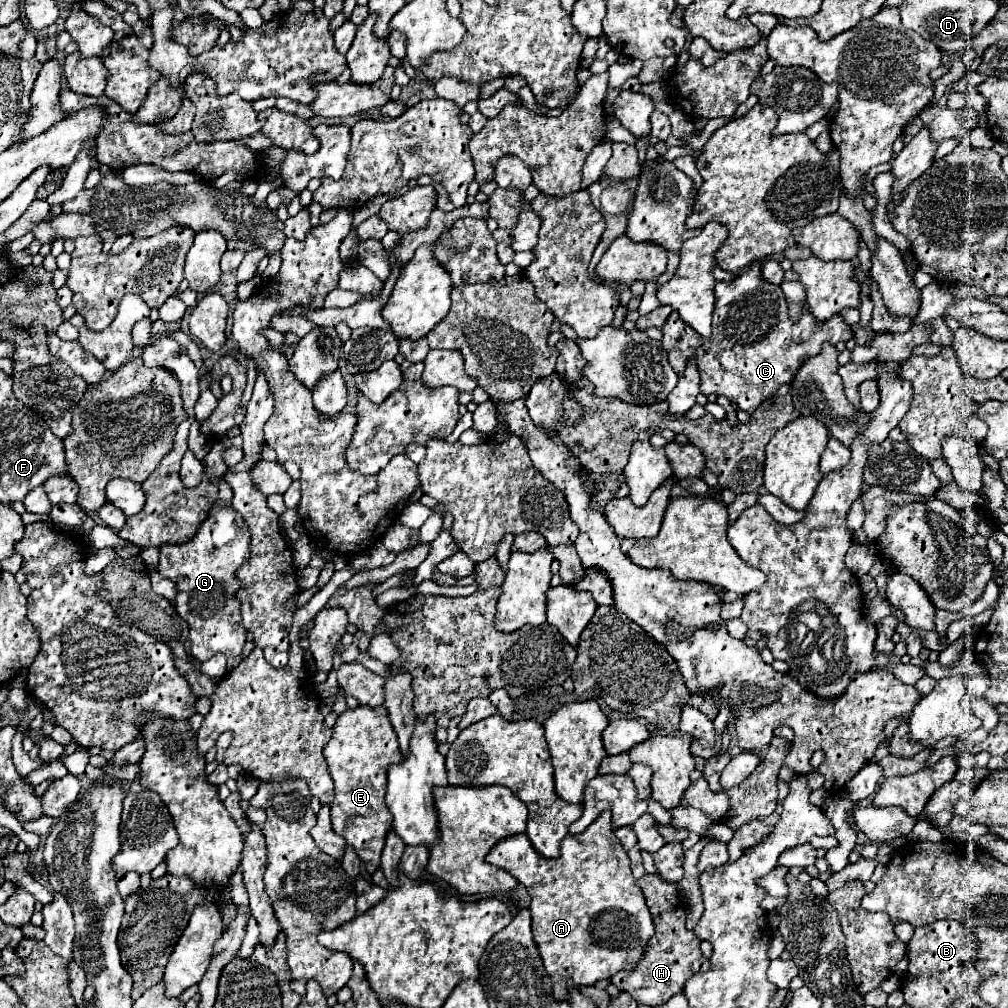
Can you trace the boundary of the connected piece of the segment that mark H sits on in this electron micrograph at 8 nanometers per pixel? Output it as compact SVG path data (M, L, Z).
M650 873L640 877L636 885L646 897L646 905L652 913L656 933L654 937L650 937L644 955L636 963L636 967L632 971L618 971L610 981L620 991L628 991L638 1003L656 1007L660 1003L666 1003L674 993L680 993L684 983L694 973L706 971L710 967L710 961L700 953L700 939L686 929L686 911L678 895L678 885Z

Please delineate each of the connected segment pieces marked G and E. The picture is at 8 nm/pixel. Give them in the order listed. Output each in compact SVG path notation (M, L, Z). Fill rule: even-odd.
M216 501L208 517L200 523L194 537L186 543L164 543L160 547L158 573L176 583L174 605L190 629L190 657L204 663L216 655L238 657L246 641L246 629L240 619L238 593L244 583L238 579L238 567L250 557L250 533L242 515L230 505Z
M358 705L356 709L346 709L338 715L336 725L332 727L332 739L324 747L324 759L336 787L332 801L332 829L354 847L366 869L374 873L380 865L380 851L392 825L392 813L384 803L386 769L390 763L402 759L386 707Z

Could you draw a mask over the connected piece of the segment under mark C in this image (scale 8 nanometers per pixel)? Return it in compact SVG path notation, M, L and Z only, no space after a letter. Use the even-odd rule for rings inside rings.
M758 263L744 269L744 273L730 283L718 281L714 295L714 331L710 339L700 337L698 341L698 334L673 311L662 327L661 343L679 376L692 353L702 379L700 391L704 395L724 395L746 413L754 413L764 399L772 397L782 385L792 383L804 359L820 353L822 341L836 345L838 341L850 341L854 337L852 327L846 325L842 315L832 315L820 323L812 317L808 305L802 307L802 315L794 323L782 289L774 283L766 283Z

